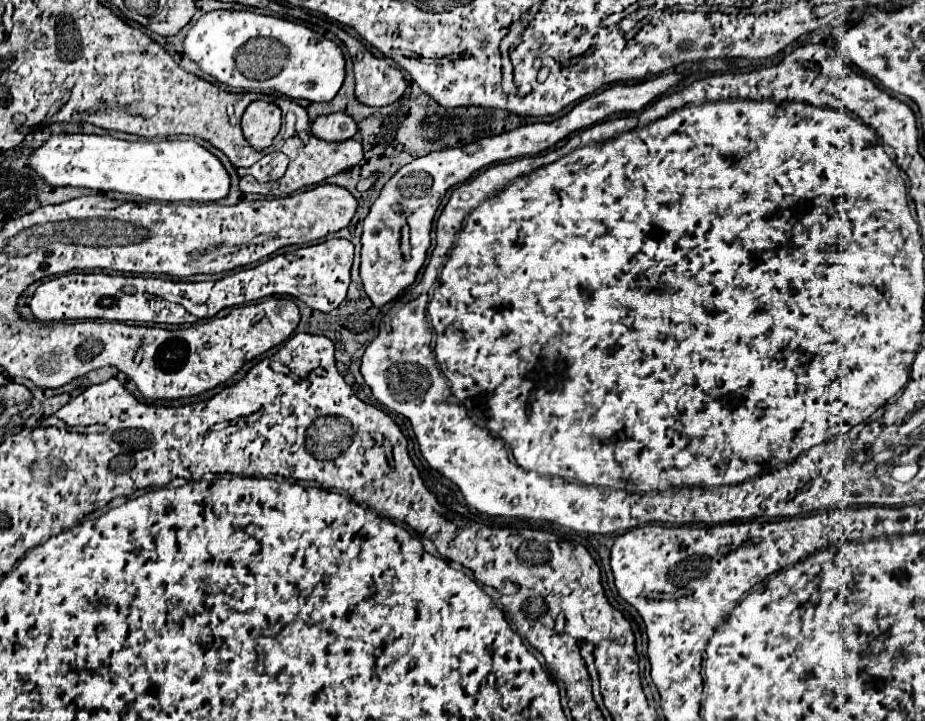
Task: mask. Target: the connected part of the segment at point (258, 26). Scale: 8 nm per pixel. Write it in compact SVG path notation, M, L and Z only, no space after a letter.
M211 11L203 15L187 33L185 53L211 77L217 81L239 87L239 89L275 89L291 99L307 99L309 103L331 101L343 85L345 79L345 59L343 51L329 39L317 35L305 25L277 19L271 15L261 15L253 11Z

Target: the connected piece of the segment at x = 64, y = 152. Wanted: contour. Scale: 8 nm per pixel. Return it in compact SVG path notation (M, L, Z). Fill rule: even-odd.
M51 135L43 147L39 147L31 159L31 169L43 177L49 185L55 187L89 187L95 191L119 191L139 195L151 201L217 201L229 193L229 175L223 169L221 161L211 155L205 147L195 141L121 141L101 135Z

